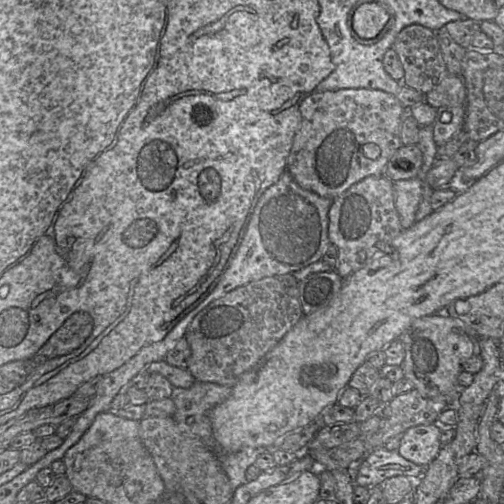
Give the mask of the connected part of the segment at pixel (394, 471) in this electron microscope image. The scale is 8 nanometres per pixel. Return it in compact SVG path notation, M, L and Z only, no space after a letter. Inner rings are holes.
M384 447L374 450L373 463L359 464L355 484L371 488L380 486L384 480L393 476L421 477L425 467L408 461L398 450L389 451Z

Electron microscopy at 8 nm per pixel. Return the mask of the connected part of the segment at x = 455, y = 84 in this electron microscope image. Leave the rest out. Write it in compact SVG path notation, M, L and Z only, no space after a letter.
M448 72L439 84L425 95L424 101L435 109L443 106L466 107L466 88L462 78Z

